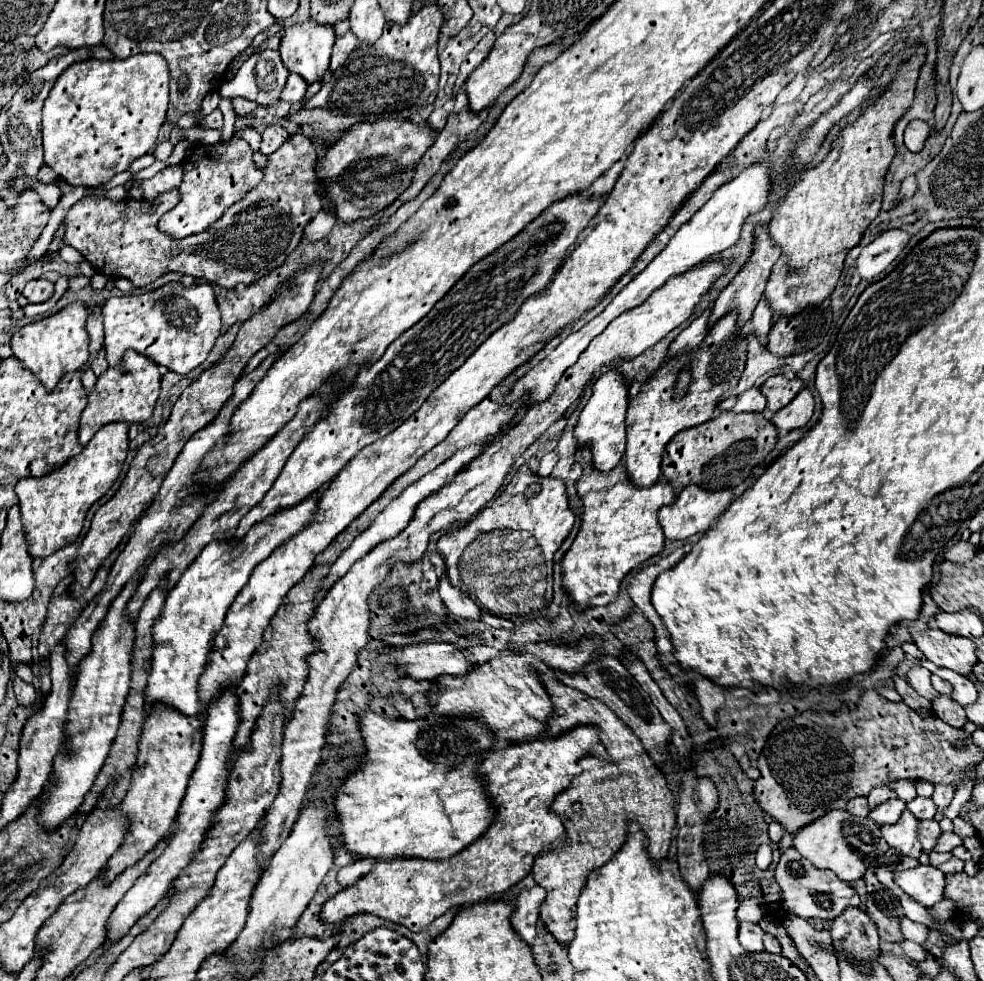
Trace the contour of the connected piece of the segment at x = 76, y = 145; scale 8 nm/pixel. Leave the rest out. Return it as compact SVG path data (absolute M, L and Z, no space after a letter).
M139 54L131 60L85 60L69 66L43 106L43 150L45 164L53 168L67 184L97 188L115 174L125 172L133 160L157 146L159 128L165 122L169 104L169 68L161 56Z

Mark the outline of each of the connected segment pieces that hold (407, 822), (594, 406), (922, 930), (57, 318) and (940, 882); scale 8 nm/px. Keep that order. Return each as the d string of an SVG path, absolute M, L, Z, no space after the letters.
M363 712L357 720L365 758L335 790L335 812L341 824L341 844L359 858L449 858L471 842L493 820L491 800L475 776L479 758L493 744L481 720L443 720L429 714L421 720L401 720Z
M617 368L601 374L593 386L593 394L587 406L581 410L579 422L575 426L575 440L579 444L591 442L593 464L601 472L611 472L625 454L625 414L629 404L629 388L623 374Z
M903 918L901 920L901 932L907 940L913 940L913 942L919 942L923 944L929 936L929 928L925 924L917 924L917 922L911 922L909 918Z
M71 302L57 314L23 326L11 338L13 356L23 364L23 368L31 370L47 390L53 390L61 376L81 370L89 360L89 334L85 328L87 318L87 306L83 302Z
M917 866L895 874L895 884L925 908L943 900L945 876L935 866Z

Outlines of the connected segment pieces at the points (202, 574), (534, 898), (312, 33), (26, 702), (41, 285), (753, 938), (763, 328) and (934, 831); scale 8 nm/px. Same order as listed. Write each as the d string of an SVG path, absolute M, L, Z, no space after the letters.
M309 496L293 508L285 508L275 516L255 524L243 540L235 546L227 544L207 544L199 558L183 572L177 586L167 594L165 606L161 608L159 620L155 620L153 632L153 656L151 656L151 672L145 688L145 708L153 708L153 704L167 704L169 708L185 714L197 716L199 694L197 680L207 664L207 656L213 646L215 634L221 630L225 614L247 584L253 568L263 562L277 546L287 542L291 536L301 532L307 524L311 524L311 516L315 516L317 496Z
M533 886L529 890L523 890L517 898L517 908L511 916L511 924L515 932L527 942L533 944L537 934L537 920L539 920L539 906L545 900L545 890L541 886Z
M307 20L285 30L279 52L289 72L301 74L311 84L327 72L333 42L335 30L331 26Z
M15 678L15 680L13 680L13 690L15 690L17 702L19 702L21 706L31 706L31 704L37 700L37 694L35 694L33 686L27 684L27 682L23 682L21 678Z
M31 280L27 282L23 296L29 300L29 304L39 304L49 300L53 294L53 284L49 280Z
M741 922L739 926L739 942L749 950L749 952L763 952L763 930L759 928L759 924L751 924L751 922Z
M765 296L759 300L759 304L757 304L751 320L753 320L753 328L755 328L755 334L757 334L759 342L765 344L767 342L767 332L771 328L771 306L767 304Z
M921 820L921 826L919 826L919 840L921 840L921 846L923 846L923 852L931 852L937 844L937 838L941 836L941 828L935 820Z

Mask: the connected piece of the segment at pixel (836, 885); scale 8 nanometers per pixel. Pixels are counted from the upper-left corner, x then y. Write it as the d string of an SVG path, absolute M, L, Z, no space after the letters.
M789 848L781 854L781 860L775 870L777 884L781 886L781 904L789 914L799 918L821 918L833 920L843 914L849 906L859 906L859 894L849 882L839 880L831 870L815 868L807 858L803 858L795 848Z

